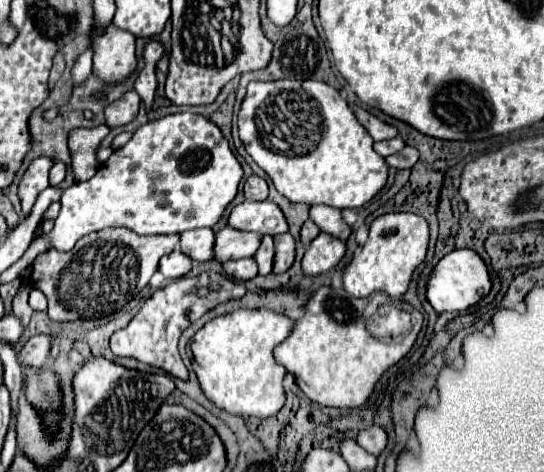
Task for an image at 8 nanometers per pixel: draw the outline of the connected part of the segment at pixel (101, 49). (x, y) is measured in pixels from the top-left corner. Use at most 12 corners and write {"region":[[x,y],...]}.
{"region":[[110,25],[94,39],[94,75],[104,85],[136,73],[136,37]]}

